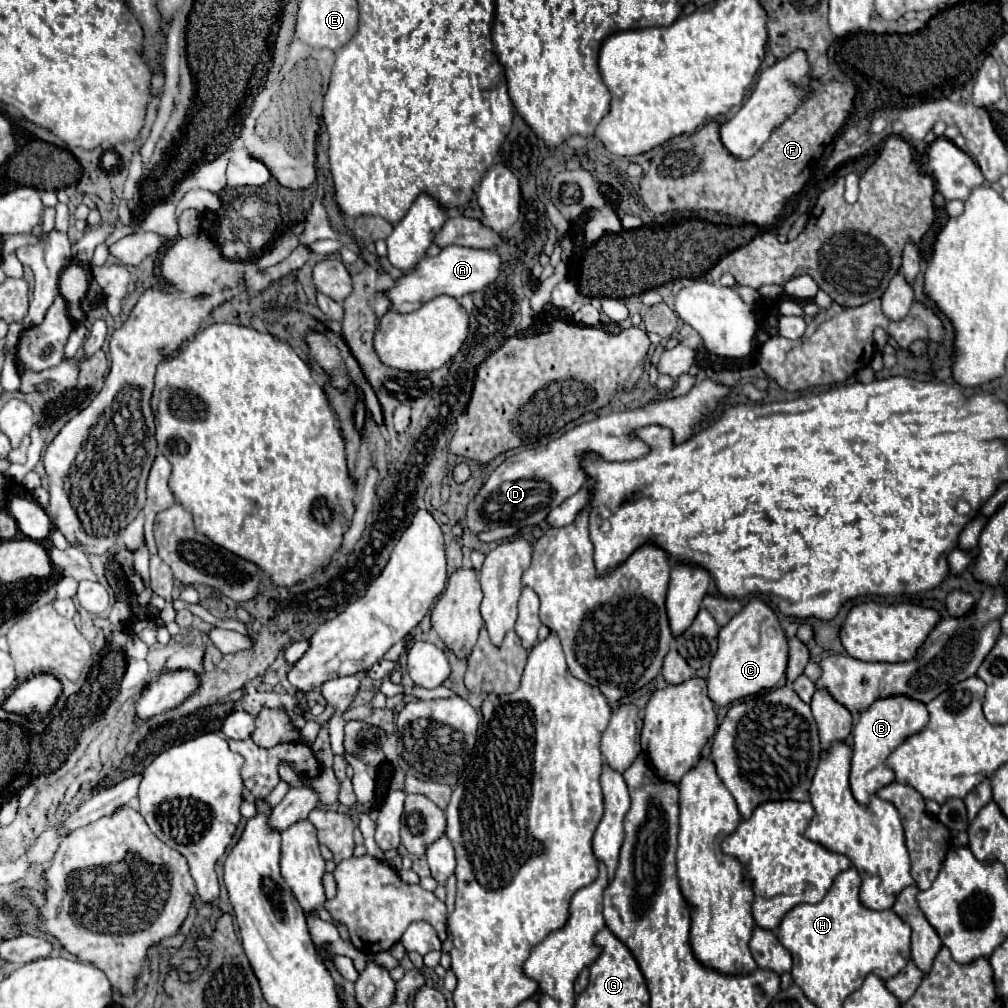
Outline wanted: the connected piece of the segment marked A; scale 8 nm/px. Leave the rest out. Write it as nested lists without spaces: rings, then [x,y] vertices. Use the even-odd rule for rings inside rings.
[[[447,246],[435,258],[423,258],[419,266],[399,278],[393,288],[387,290],[387,298],[391,300],[391,308],[397,312],[415,312],[425,302],[433,300],[435,296],[447,294],[453,298],[461,298],[465,294],[473,294],[477,290],[487,288],[493,284],[501,274],[501,258],[493,250],[475,250],[463,246]]]

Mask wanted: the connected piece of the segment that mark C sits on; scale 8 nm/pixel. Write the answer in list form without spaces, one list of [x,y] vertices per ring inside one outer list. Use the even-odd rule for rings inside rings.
[[[753,598],[737,616],[731,618],[727,626],[719,630],[719,648],[715,658],[711,660],[707,676],[711,702],[719,708],[725,708],[735,700],[777,686],[785,676],[787,652],[787,638],[779,626],[775,612],[759,598]]]

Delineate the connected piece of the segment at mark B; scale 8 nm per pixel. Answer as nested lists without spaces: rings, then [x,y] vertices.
[[[895,696],[895,698],[885,698],[885,700],[875,700],[867,712],[859,716],[859,722],[855,724],[853,730],[853,756],[851,756],[851,792],[855,800],[863,806],[869,806],[869,798],[883,786],[891,784],[895,780],[895,774],[887,770],[885,760],[887,756],[903,744],[909,736],[919,734],[925,730],[929,720],[927,708],[923,702],[915,702],[911,698]]]

